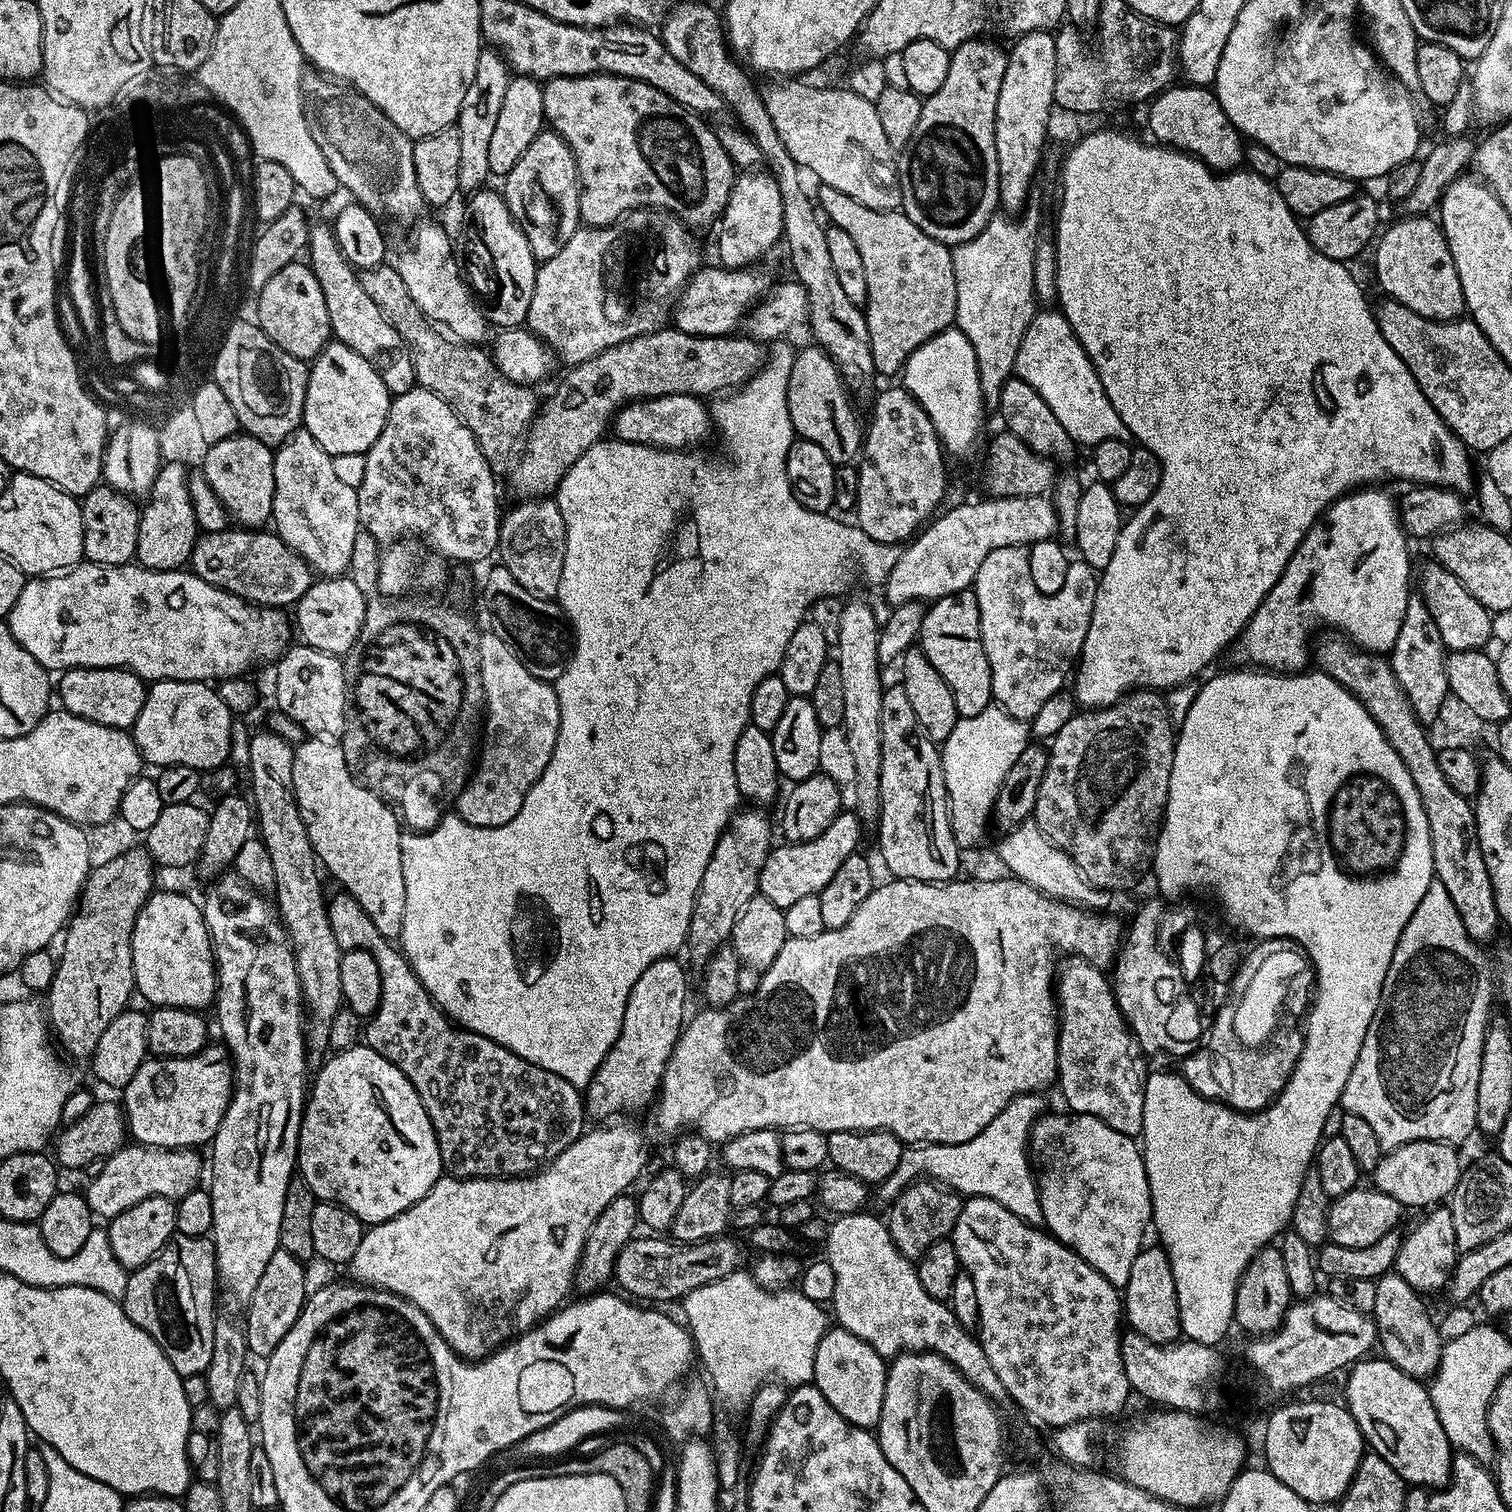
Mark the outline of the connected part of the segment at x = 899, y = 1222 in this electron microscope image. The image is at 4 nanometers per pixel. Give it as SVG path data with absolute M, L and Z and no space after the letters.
M928 1178L917 1179L916 1183L904 1188L902 1194L893 1200L887 1209L886 1223L890 1230L890 1238L894 1238L894 1246L902 1255L913 1262L922 1258L934 1242L951 1237L954 1222L958 1222L961 1197L947 1186L941 1186Z

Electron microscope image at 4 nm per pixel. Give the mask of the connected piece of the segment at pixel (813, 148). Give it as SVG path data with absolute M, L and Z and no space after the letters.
M788 78L783 82L776 82L776 85L764 96L766 110L770 110L770 118L774 118L774 130L778 130L778 138L782 138L782 146L786 146L786 150L790 150L790 158L794 158L794 162L800 165L801 169L808 171L809 168L821 180L819 183L823 187L842 190L842 194L850 194L850 198L854 198L854 202L862 202L862 206L870 206L870 210L891 212L899 209L901 207L902 190L900 189L898 164L894 159L894 150L890 146L890 142L886 142L886 134L882 130L882 121L878 119L878 110L875 103L862 98L848 86L844 86L844 88L815 88L814 85L803 84L802 81L803 79L800 78Z

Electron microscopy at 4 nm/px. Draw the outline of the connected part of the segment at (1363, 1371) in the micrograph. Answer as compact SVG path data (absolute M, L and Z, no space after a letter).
M1365 1358L1351 1365L1343 1397L1348 1412L1354 1422L1358 1422L1365 1445L1386 1458L1386 1462L1398 1470L1405 1484L1418 1488L1443 1488L1452 1478L1454 1449L1446 1438L1446 1430L1442 1430L1442 1422L1438 1422L1427 1387L1388 1360L1372 1359Z

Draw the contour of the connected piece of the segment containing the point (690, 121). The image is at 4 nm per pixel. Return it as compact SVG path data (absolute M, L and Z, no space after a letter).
M597 74L595 76L559 76L553 80L547 81L543 85L544 93L542 94L542 106L544 107L544 118L547 127L551 131L556 132L565 142L570 146L570 150L574 154L574 162L578 166L578 174L580 175L580 219L585 225L593 228L605 228L607 224L612 224L616 220L619 220L621 216L626 212L635 212L638 208L659 208L661 210L667 210L674 213L679 220L684 221L685 225L691 226L693 229L704 228L707 224L715 225L719 221L723 210L728 205L728 199L730 198L730 190L732 189L732 183L736 181L738 172L734 167L731 158L726 154L726 150L722 150L722 142L718 142L718 138L713 134L711 127L697 113L691 112L686 106L682 106L678 102L674 102L674 98L670 98L666 94L662 94L662 90L658 90L654 86L650 86L646 82L641 80L635 80L634 78L626 78L625 76L610 76L607 74Z

